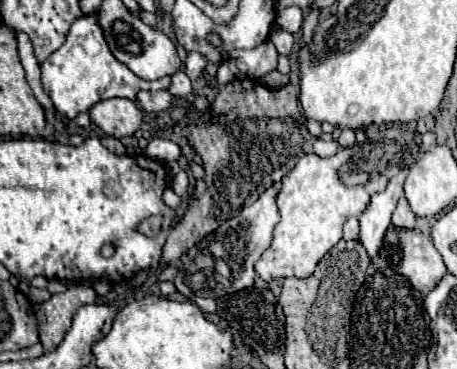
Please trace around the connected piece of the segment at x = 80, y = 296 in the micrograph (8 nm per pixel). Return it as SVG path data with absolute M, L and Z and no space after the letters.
M75 286L63 294L53 294L47 302L43 302L45 320L41 320L41 344L47 352L55 350L71 328L71 320L75 312L85 304L95 304L99 294L91 286Z

